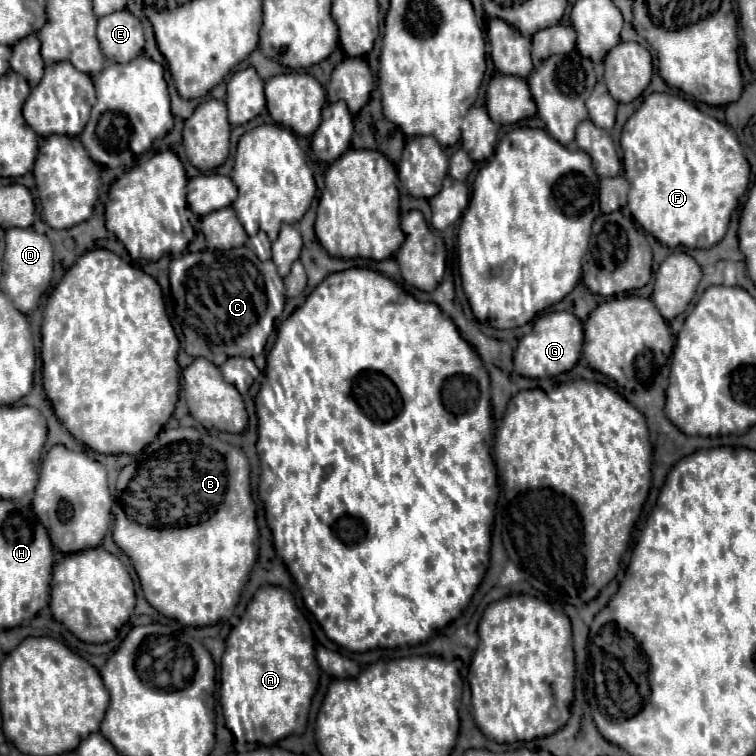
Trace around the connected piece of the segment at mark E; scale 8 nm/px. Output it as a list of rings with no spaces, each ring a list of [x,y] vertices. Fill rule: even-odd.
[[[128,10],[112,12],[98,20],[98,42],[108,60],[126,64],[144,48],[144,28]]]

